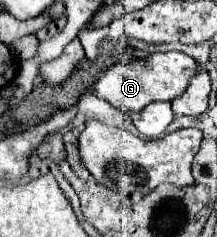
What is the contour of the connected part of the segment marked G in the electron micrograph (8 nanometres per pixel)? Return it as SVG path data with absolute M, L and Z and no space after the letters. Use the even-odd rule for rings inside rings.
M167 51L167 53L149 53L141 59L135 59L127 65L113 65L99 75L93 85L93 93L121 111L141 111L153 101L171 101L183 93L189 79L195 75L197 63L185 53Z

